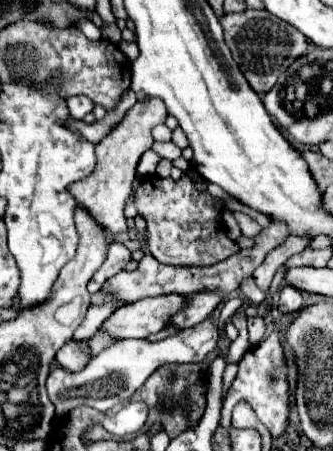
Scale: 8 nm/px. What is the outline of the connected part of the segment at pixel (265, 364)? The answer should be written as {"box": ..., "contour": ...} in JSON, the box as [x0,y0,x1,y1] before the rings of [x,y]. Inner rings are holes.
{"box":[221,330,289,434],"contour":[[[275,330],[269,338],[259,342],[259,346],[245,352],[245,356],[239,362],[239,372],[231,384],[231,390],[223,402],[221,410],[221,426],[231,426],[231,410],[237,402],[245,400],[255,410],[257,418],[265,424],[265,428],[271,434],[285,434],[287,422],[289,422],[289,382],[287,382],[287,362],[285,362],[285,350],[279,338],[279,332]]]}

